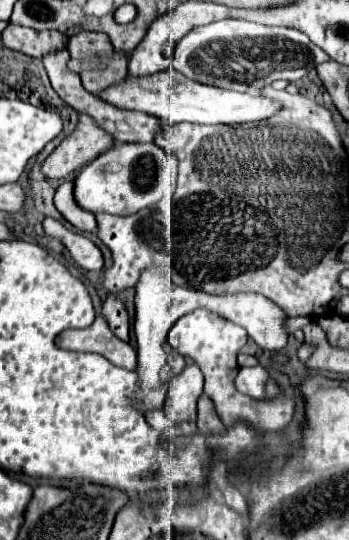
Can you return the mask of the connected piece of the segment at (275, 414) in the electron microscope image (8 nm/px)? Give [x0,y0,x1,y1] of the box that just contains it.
[169,309,295,433]

